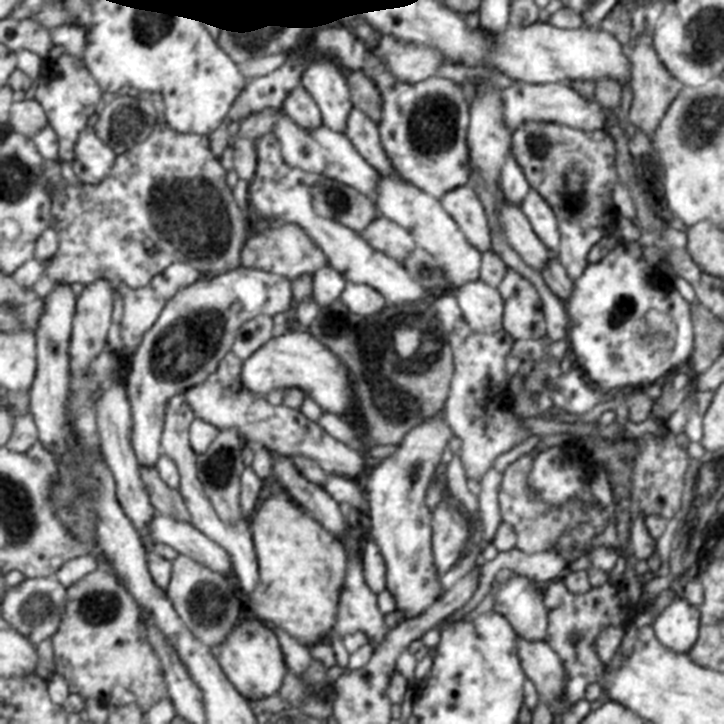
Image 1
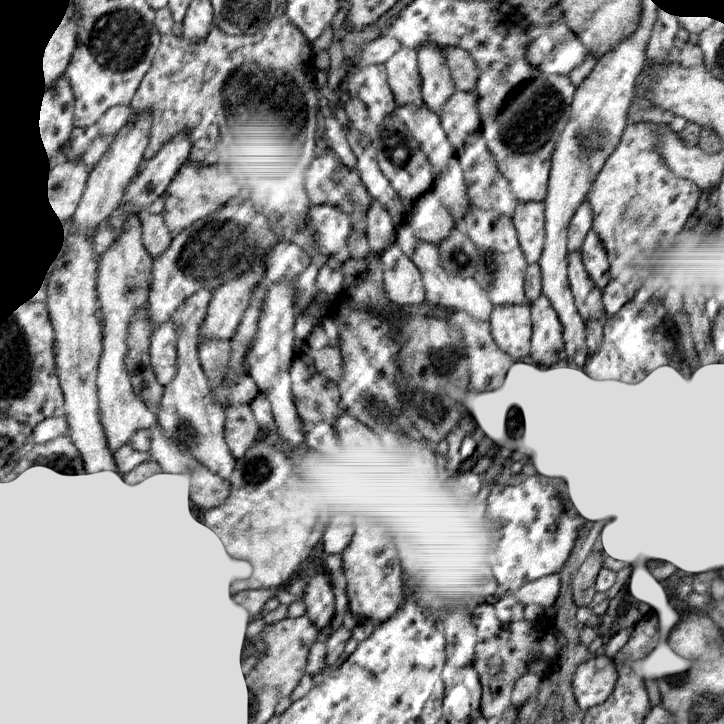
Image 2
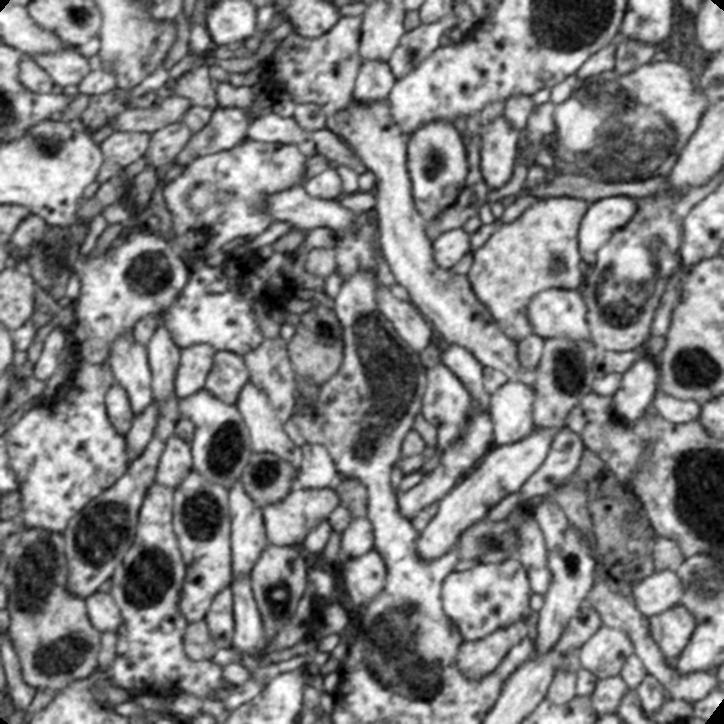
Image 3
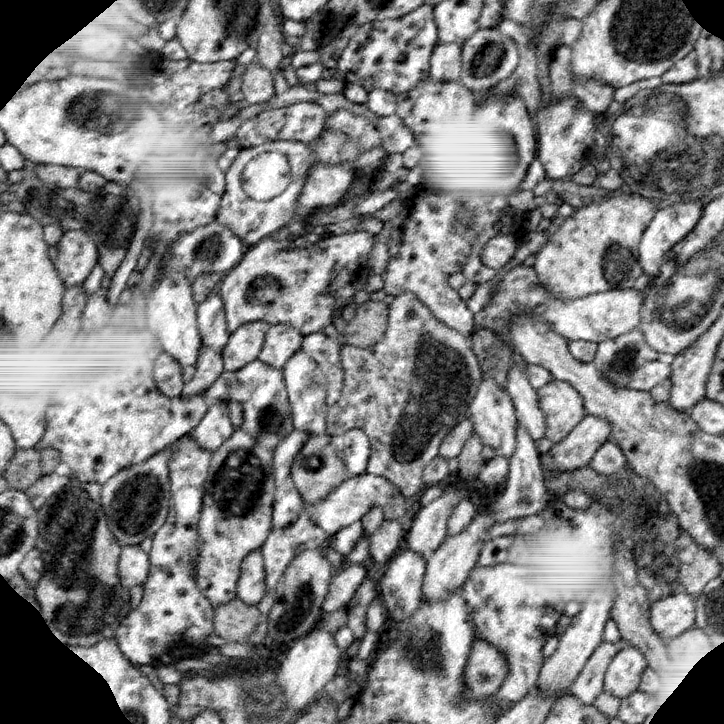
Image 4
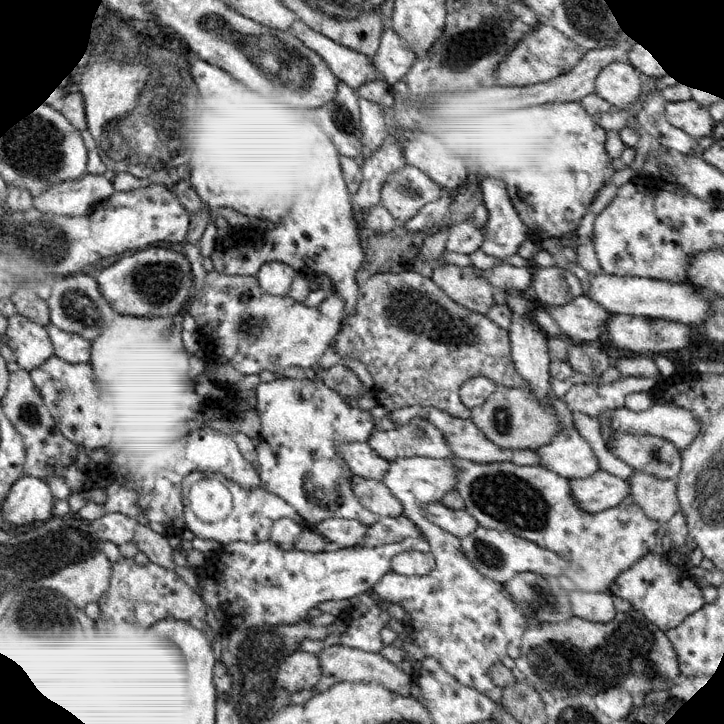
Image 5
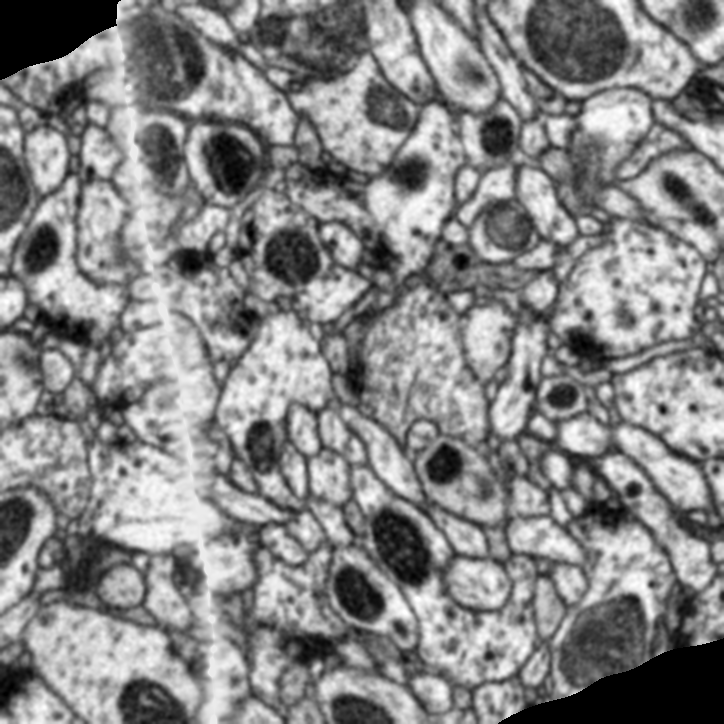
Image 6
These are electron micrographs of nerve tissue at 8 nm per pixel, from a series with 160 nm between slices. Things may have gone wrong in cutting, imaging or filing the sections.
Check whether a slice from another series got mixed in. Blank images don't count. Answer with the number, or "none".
none

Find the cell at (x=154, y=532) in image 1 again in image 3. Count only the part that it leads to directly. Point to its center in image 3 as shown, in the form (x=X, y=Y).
(x=556, y=311)

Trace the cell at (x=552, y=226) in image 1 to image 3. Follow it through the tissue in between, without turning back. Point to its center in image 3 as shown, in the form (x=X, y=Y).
(x=119, y=410)

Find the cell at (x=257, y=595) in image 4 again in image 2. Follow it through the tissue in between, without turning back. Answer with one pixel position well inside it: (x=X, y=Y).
(x=438, y=87)

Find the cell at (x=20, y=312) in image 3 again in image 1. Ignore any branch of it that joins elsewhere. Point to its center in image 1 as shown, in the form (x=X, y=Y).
(x=715, y=251)

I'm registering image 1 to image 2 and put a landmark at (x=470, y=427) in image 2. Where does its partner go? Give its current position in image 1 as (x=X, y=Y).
(x=462, y=421)

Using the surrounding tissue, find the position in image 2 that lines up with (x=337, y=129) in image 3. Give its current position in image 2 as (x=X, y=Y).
(x=475, y=607)

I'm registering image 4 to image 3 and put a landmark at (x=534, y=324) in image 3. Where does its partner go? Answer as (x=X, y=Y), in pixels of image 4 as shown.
(x=582, y=329)

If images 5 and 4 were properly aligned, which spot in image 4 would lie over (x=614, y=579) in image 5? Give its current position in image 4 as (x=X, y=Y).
(x=167, y=580)

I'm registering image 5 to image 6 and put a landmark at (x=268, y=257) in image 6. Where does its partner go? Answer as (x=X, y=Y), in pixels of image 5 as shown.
(x=234, y=333)

